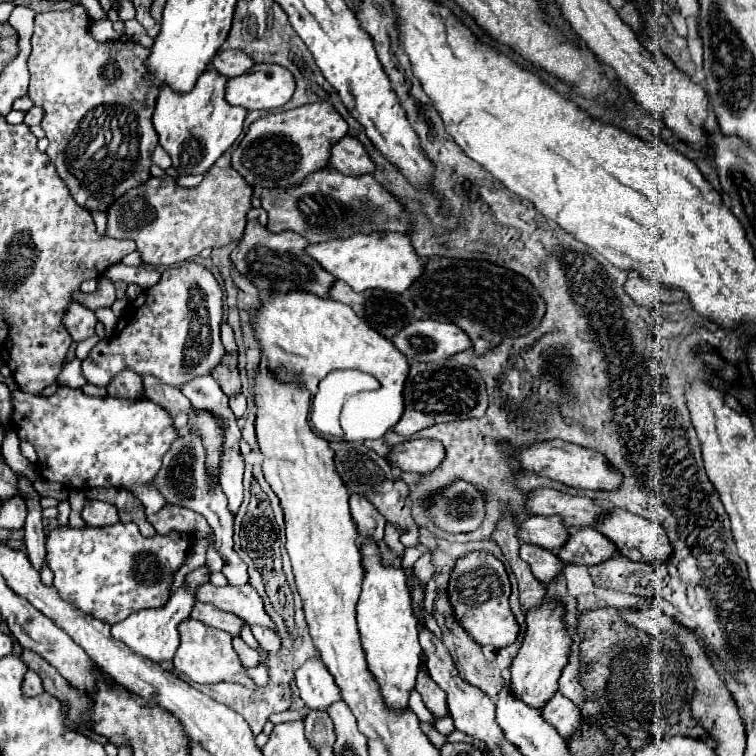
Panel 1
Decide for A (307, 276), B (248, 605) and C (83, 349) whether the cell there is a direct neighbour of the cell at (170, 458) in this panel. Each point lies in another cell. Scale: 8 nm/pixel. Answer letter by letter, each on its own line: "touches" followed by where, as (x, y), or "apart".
A: apart
B: touches (237, 585)
C: apart

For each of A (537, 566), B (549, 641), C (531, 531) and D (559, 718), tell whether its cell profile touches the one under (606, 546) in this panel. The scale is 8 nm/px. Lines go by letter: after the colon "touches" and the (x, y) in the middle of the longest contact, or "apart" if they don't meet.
A: touches (560, 558)
B: apart
C: touches (566, 540)
D: apart

